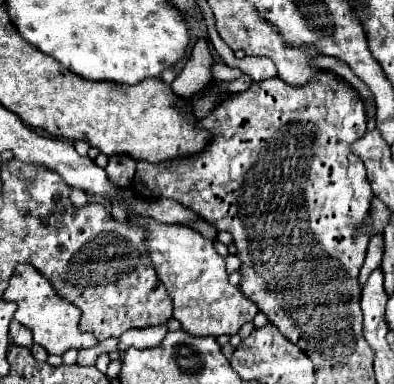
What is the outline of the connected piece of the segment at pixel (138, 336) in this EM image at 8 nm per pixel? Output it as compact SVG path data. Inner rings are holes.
M159 324L159 326L151 326L151 328L137 328L137 330L129 330L119 338L119 354L123 354L129 348L153 348L157 346L165 334L167 334L167 324Z

